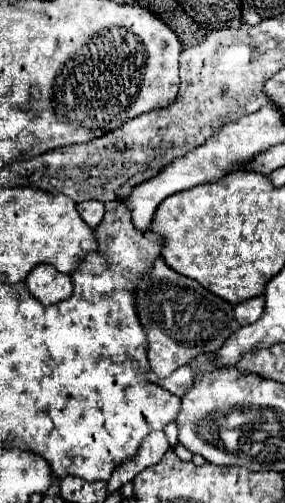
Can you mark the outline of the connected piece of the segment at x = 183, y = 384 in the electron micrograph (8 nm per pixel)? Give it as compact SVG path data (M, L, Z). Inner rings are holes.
M182 366L174 374L170 374L170 378L159 379L151 371L148 372L147 378L151 382L162 386L162 388L166 388L168 392L172 392L176 396L182 396L182 394L186 394L190 390L192 380L194 380L194 372L190 370L190 366Z

